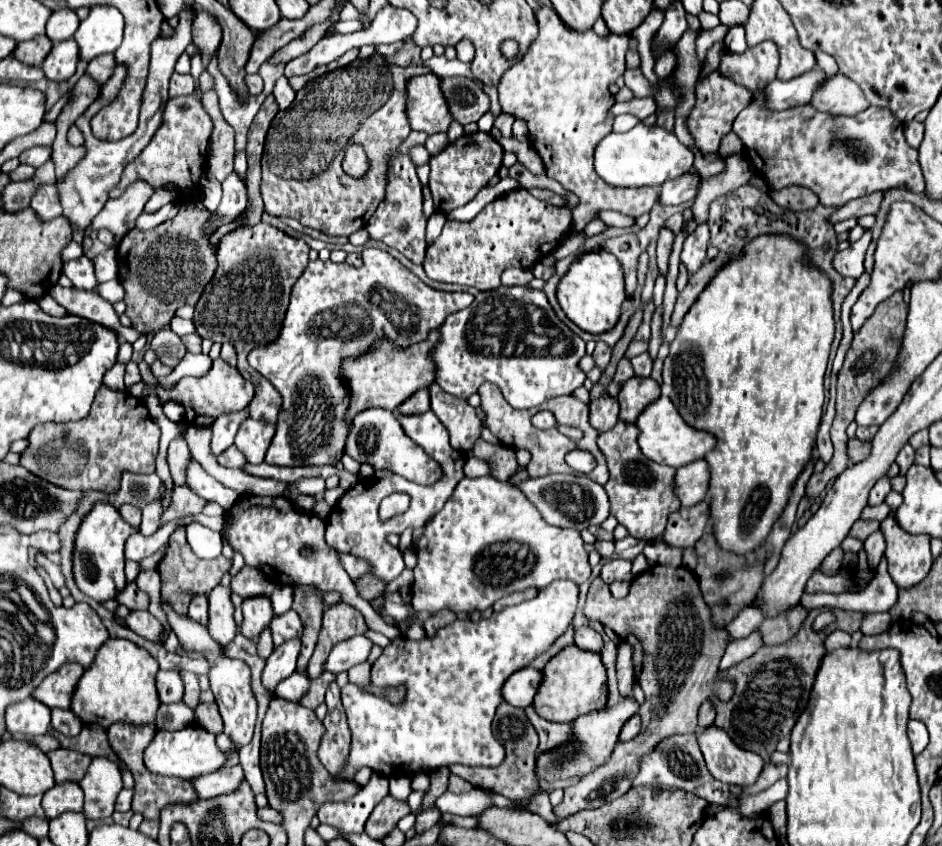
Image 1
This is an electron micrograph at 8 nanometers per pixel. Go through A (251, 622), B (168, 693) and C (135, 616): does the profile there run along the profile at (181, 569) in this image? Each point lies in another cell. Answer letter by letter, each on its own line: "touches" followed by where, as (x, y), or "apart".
A: apart
B: apart
C: apart

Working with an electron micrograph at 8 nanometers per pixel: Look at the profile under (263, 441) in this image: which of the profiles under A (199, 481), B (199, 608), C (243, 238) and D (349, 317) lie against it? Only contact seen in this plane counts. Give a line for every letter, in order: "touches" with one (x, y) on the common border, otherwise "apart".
A: apart
B: apart
C: touches (262, 422)
D: touches (269, 444)

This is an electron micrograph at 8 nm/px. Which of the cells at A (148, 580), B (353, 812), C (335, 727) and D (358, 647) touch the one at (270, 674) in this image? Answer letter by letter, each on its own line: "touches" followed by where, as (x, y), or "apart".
A: apart
B: apart
C: apart
D: apart

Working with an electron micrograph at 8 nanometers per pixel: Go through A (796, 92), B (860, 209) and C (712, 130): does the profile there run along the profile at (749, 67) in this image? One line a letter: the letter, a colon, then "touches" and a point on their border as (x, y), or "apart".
A: touches (768, 83)
B: apart
C: touches (734, 82)

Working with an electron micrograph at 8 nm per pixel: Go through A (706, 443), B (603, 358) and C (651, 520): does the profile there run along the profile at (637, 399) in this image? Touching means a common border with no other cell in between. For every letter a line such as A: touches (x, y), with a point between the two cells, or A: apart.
A: touches (647, 406)
B: apart
C: touches (626, 421)

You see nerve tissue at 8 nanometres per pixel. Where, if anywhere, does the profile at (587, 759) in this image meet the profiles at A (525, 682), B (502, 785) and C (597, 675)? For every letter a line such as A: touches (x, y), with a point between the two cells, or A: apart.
A: apart
B: touches (535, 769)
C: touches (588, 713)

